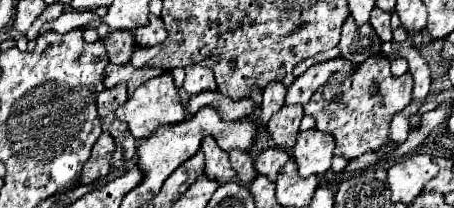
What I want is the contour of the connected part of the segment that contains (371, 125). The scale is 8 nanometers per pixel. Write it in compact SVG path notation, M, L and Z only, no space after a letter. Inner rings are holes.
M382 55L370 57L366 63L346 75L332 75L330 83L318 93L312 95L310 103L304 105L304 113L316 119L316 129L330 133L336 139L336 155L346 159L356 159L364 153L376 151L388 141L388 127L394 113L402 111L412 101L412 75L404 73L402 77L394 77L390 73L390 61ZM380 83L380 93L372 95L370 85Z

